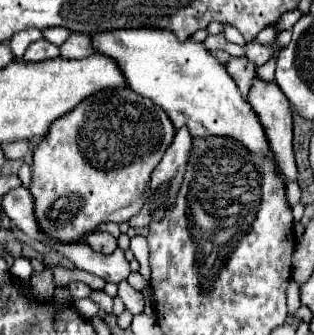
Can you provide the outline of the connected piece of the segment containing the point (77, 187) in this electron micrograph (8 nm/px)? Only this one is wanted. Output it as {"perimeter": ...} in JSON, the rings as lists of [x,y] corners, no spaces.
{"perimeter":[[[129,88],[103,90],[81,102],[75,110],[53,122],[45,140],[33,150],[31,194],[41,230],[55,240],[73,242],[91,234],[101,222],[129,222],[145,204],[151,172],[161,162],[173,136],[175,126],[169,116]]]}

